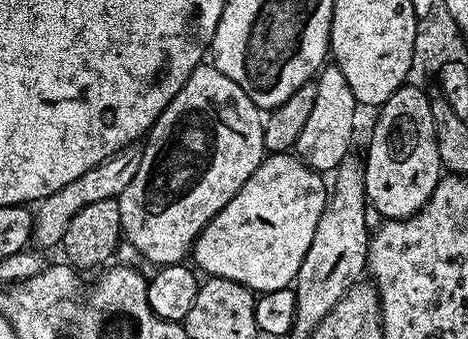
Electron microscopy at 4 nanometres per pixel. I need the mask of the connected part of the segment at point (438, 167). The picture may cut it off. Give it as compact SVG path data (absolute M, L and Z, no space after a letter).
M405 82L385 104L375 113L376 125L372 128L372 141L368 144L368 160L364 164L364 192L373 209L381 212L384 220L404 220L434 194L442 175L442 165L438 154L438 142L434 134L434 114L425 89L415 88L412 82Z

